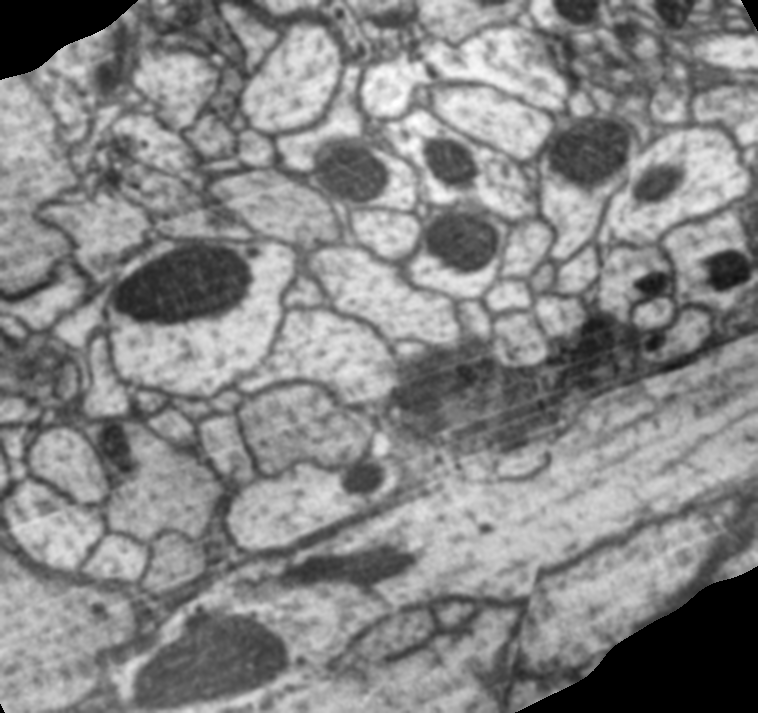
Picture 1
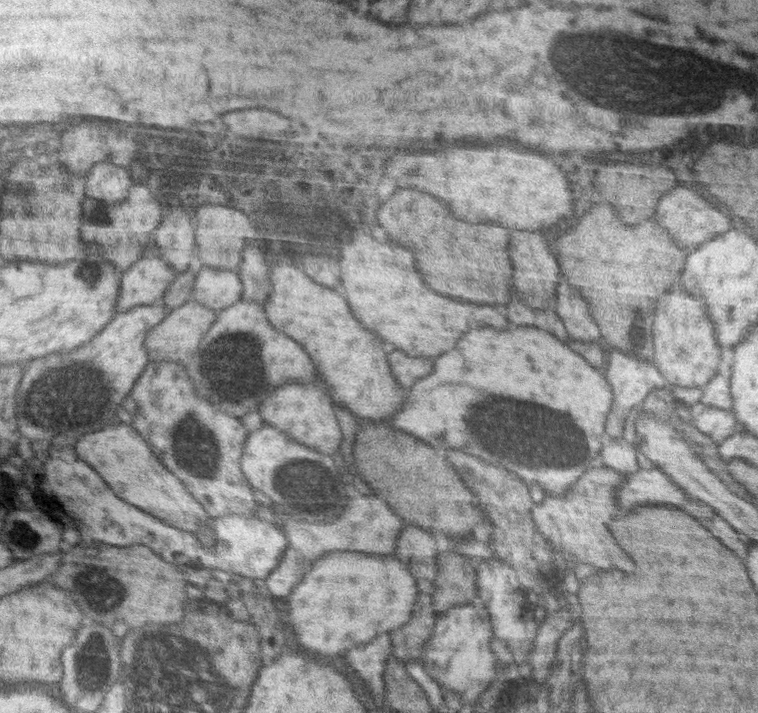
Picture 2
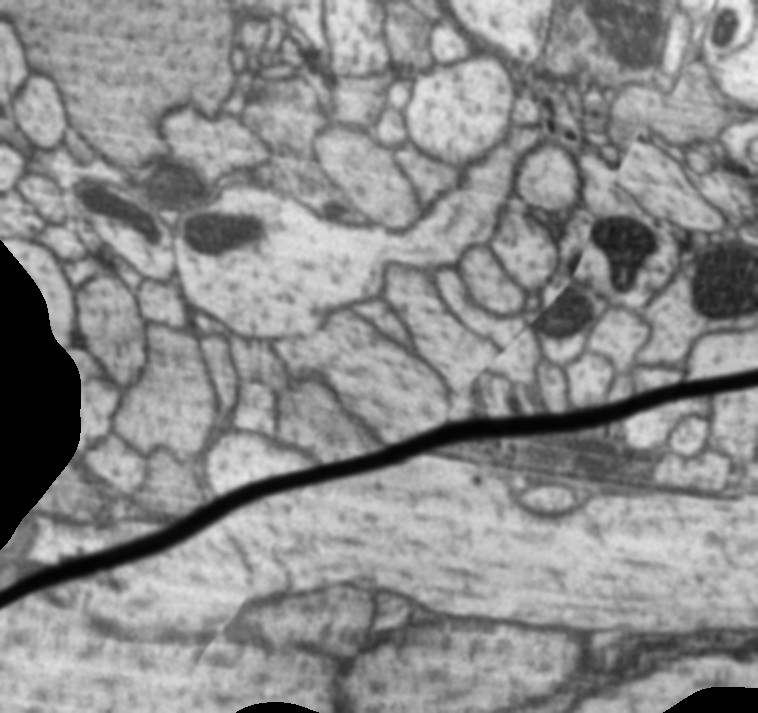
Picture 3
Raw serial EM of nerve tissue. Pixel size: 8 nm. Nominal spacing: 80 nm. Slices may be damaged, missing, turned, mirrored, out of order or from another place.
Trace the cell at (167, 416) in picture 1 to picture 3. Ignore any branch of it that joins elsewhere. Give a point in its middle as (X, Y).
(217, 353)

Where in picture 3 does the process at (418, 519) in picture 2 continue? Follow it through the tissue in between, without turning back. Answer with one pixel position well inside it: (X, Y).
(367, 172)

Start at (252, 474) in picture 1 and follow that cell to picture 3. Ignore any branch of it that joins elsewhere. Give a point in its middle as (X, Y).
(257, 406)

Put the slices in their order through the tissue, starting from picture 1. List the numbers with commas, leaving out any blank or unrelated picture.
1, 2, 3

